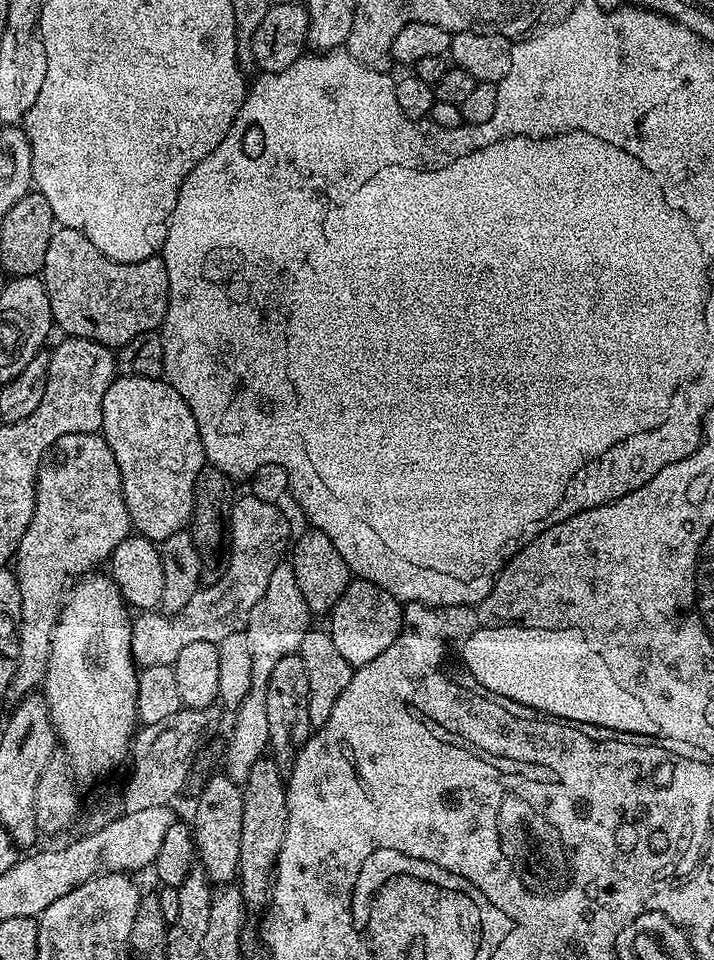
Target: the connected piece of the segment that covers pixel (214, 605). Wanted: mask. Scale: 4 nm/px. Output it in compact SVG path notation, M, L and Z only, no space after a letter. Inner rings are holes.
M251 494L241 495L232 507L228 517L228 565L218 578L218 582L201 587L199 592L190 598L190 602L180 612L165 614L160 610L144 610L133 619L132 622L132 659L137 665L149 668L150 666L166 666L173 664L178 658L178 653L184 647L190 646L193 642L214 642L219 644L222 638L228 637L235 632L243 632L247 629L250 610L266 594L266 586L270 586L270 574L282 562L280 556L289 551L290 536L288 540L288 520L280 513L281 509L270 502L262 502Z

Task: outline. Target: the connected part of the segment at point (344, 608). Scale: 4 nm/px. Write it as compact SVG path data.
M353 578L349 580L342 598L338 598L338 602L332 607L330 619L332 619L330 631L338 654L342 654L342 658L346 658L346 662L350 662L353 669L358 669L366 662L374 662L374 658L378 658L378 654L382 654L386 646L390 646L394 638L398 638L400 628L404 625L404 609L401 601L386 594L382 586L374 586L374 582Z

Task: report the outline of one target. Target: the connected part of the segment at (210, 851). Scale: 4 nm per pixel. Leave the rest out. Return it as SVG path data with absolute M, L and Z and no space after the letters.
M217 774L204 784L196 800L196 813L190 819L192 837L196 840L196 854L199 867L204 869L213 885L231 884L240 870L242 850L242 798L244 790L229 776Z

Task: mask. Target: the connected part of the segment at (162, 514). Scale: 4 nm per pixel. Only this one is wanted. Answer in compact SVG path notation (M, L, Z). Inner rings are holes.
M117 375L102 398L102 435L110 446L122 474L122 490L126 498L126 510L132 519L132 527L147 540L159 542L189 527L194 502L194 486L198 474L206 467L202 438L198 434L198 422L190 414L190 406L161 378L134 378Z

